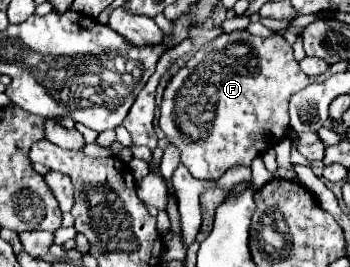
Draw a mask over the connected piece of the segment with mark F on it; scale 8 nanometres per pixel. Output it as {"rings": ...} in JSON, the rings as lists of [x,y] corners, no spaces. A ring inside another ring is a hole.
{"rings":[[[247,29],[223,33],[213,41],[205,43],[173,75],[163,93],[159,127],[167,135],[167,139],[179,147],[181,163],[189,169],[189,173],[197,179],[213,181],[235,165],[251,165],[257,153],[265,153],[271,145],[285,137],[289,129],[289,97],[313,81],[325,81],[325,77],[329,75],[305,75],[299,69],[299,63],[293,59],[293,47],[281,35],[271,35],[263,39],[251,35]]]}

